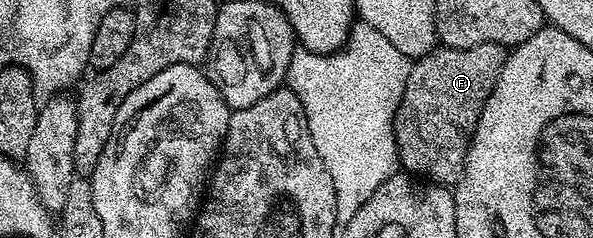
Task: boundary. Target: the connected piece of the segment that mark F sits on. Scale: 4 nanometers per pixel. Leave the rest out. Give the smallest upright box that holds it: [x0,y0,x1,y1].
[393,42,506,187]

